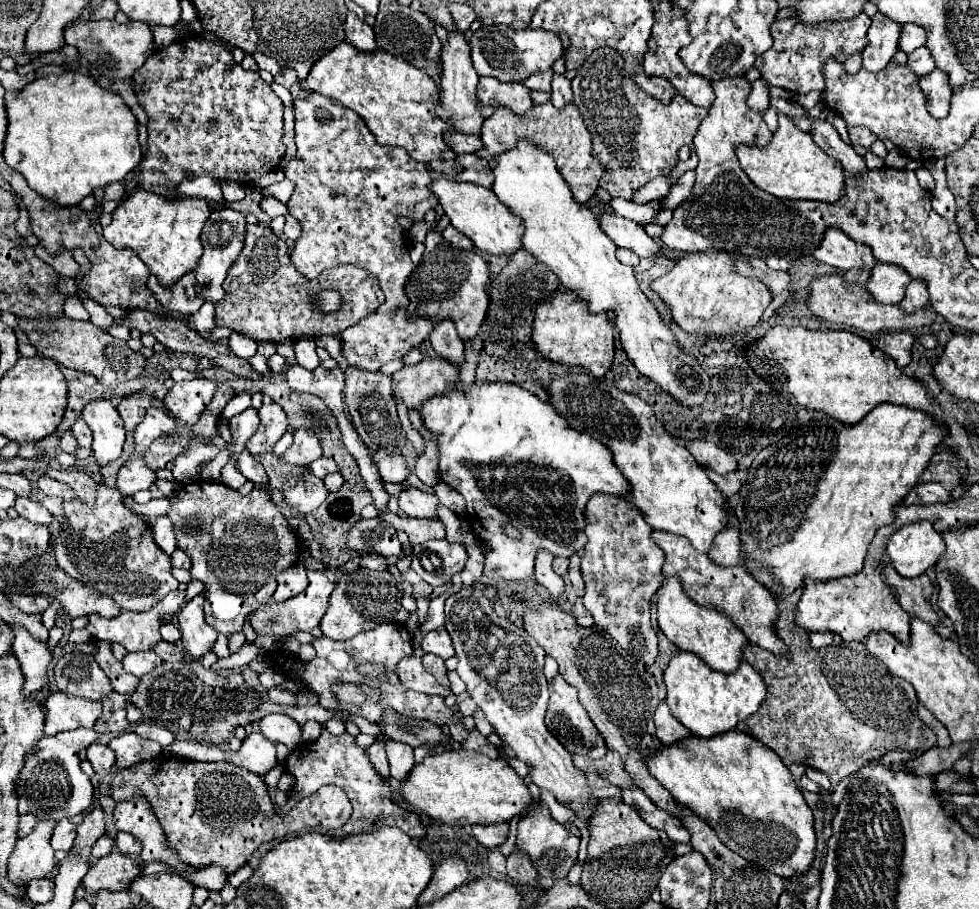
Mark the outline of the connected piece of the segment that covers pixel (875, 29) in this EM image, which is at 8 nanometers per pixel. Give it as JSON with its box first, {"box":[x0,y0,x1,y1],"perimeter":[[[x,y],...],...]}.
{"box":[862,13,900,73],"perimeter":[[[876,13],[872,17],[872,27],[868,29],[868,47],[862,51],[862,65],[872,73],[882,71],[898,51],[900,33],[900,23]]]}

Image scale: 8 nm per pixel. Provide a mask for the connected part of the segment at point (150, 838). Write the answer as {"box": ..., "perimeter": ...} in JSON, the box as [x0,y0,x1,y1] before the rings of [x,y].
{"box":[114,797,194,871],"perimeter":[[[144,797],[118,803],[114,809],[114,825],[118,831],[130,833],[142,843],[138,861],[164,861],[176,869],[194,871],[194,867],[178,861],[178,857],[168,849],[164,831]]]}

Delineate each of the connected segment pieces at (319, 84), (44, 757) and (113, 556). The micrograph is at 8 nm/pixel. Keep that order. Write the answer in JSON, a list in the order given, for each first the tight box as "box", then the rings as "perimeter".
[{"box":[302,41,456,163],"perimeter":[[[342,41],[330,53],[322,55],[302,81],[302,89],[316,91],[330,99],[340,101],[344,107],[356,111],[382,145],[404,147],[412,159],[430,163],[434,159],[456,159],[456,153],[442,141],[442,131],[450,127],[430,111],[430,97],[434,97],[436,83],[424,69],[418,69],[382,49],[372,53],[360,51]]]},{"box":[18,729,102,821],"perimeter":[[[74,729],[54,737],[44,737],[34,753],[26,757],[26,765],[18,777],[18,813],[34,813],[38,819],[54,821],[84,813],[92,803],[92,783],[80,769],[78,751],[86,749],[100,737],[102,733],[96,729]]]},{"box":[52,483,180,611],"perimeter":[[[98,483],[96,501],[92,505],[86,505],[76,497],[74,501],[64,501],[62,509],[66,523],[58,523],[52,553],[56,557],[58,567],[64,569],[70,577],[98,589],[100,593],[110,595],[122,609],[130,611],[146,611],[150,609],[150,605],[158,603],[166,593],[178,589],[180,583],[170,573],[172,571],[170,555],[156,545],[152,527],[122,503],[122,495],[118,489],[110,489],[104,483]]]}]

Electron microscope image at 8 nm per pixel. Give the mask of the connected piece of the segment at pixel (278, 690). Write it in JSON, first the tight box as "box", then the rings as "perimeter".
{"box":[266,687,296,707],"perimeter":[[[272,687],[266,693],[268,693],[268,697],[270,697],[272,703],[296,707],[296,693],[294,691],[288,691],[288,689],[282,689],[282,687]]]}

